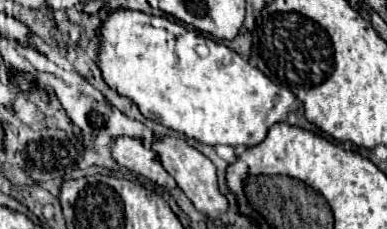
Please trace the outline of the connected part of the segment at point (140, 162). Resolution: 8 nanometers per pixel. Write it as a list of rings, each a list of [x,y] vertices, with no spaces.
[[[120,136],[112,142],[112,158],[118,162],[118,166],[128,168],[152,182],[158,182],[160,186],[174,188],[174,178],[162,168],[158,156],[152,150],[146,150],[140,140]]]

